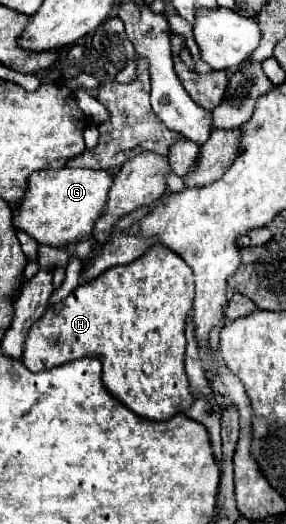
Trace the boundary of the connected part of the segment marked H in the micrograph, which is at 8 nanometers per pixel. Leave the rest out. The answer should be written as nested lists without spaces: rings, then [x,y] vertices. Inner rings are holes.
[[[153,245],[149,247],[149,251],[145,255],[141,255],[139,259],[135,259],[133,263],[127,263],[127,265],[117,265],[113,269],[107,269],[105,273],[101,273],[97,279],[85,283],[85,285],[79,285],[67,299],[61,307],[53,307],[49,309],[39,323],[35,323],[31,329],[29,329],[29,335],[25,339],[25,347],[23,347],[23,357],[21,361],[25,363],[25,367],[29,371],[43,371],[43,369],[51,369],[51,367],[57,367],[57,365],[63,365],[67,361],[73,361],[73,359],[81,359],[81,357],[97,357],[105,363],[105,377],[103,377],[103,383],[107,387],[107,391],[119,399],[121,403],[125,403],[125,407],[129,407],[131,411],[135,411],[139,417],[145,417],[145,419],[153,419],[153,421],[167,421],[171,417],[175,417],[177,413],[185,411],[197,397],[189,391],[189,381],[187,381],[187,375],[185,375],[185,319],[189,315],[189,309],[193,305],[193,297],[195,297],[195,289],[193,289],[193,271],[189,269],[189,265],[177,255],[173,253],[171,249],[163,247],[163,245]]]

